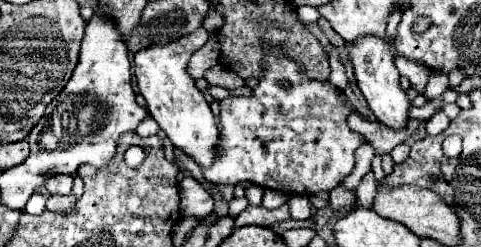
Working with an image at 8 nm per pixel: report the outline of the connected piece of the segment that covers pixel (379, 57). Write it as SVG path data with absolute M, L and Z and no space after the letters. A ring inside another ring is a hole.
M362 36L360 40L348 44L348 48L350 48L348 58L354 66L356 84L358 84L360 92L364 94L376 120L380 120L382 124L392 126L392 128L402 128L408 120L410 100L406 98L406 92L400 88L400 74L398 74L398 68L394 66L392 44L378 36Z

